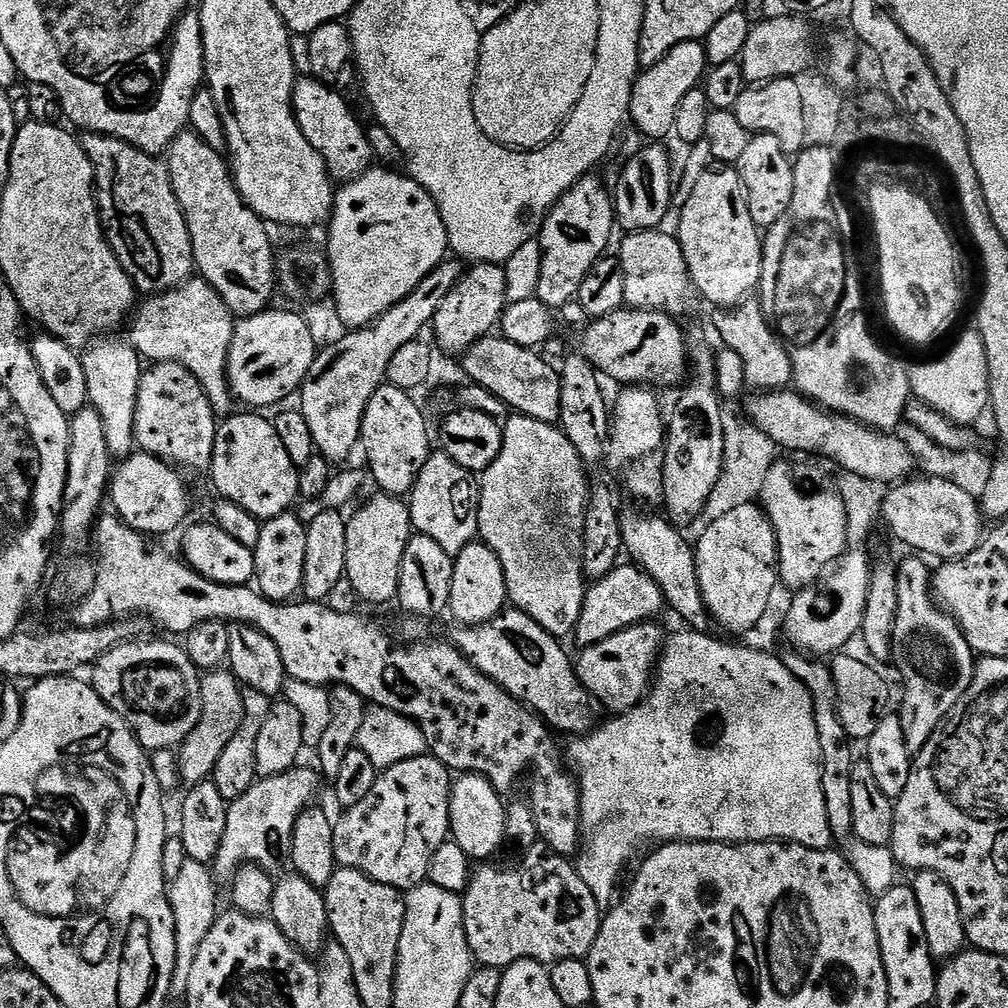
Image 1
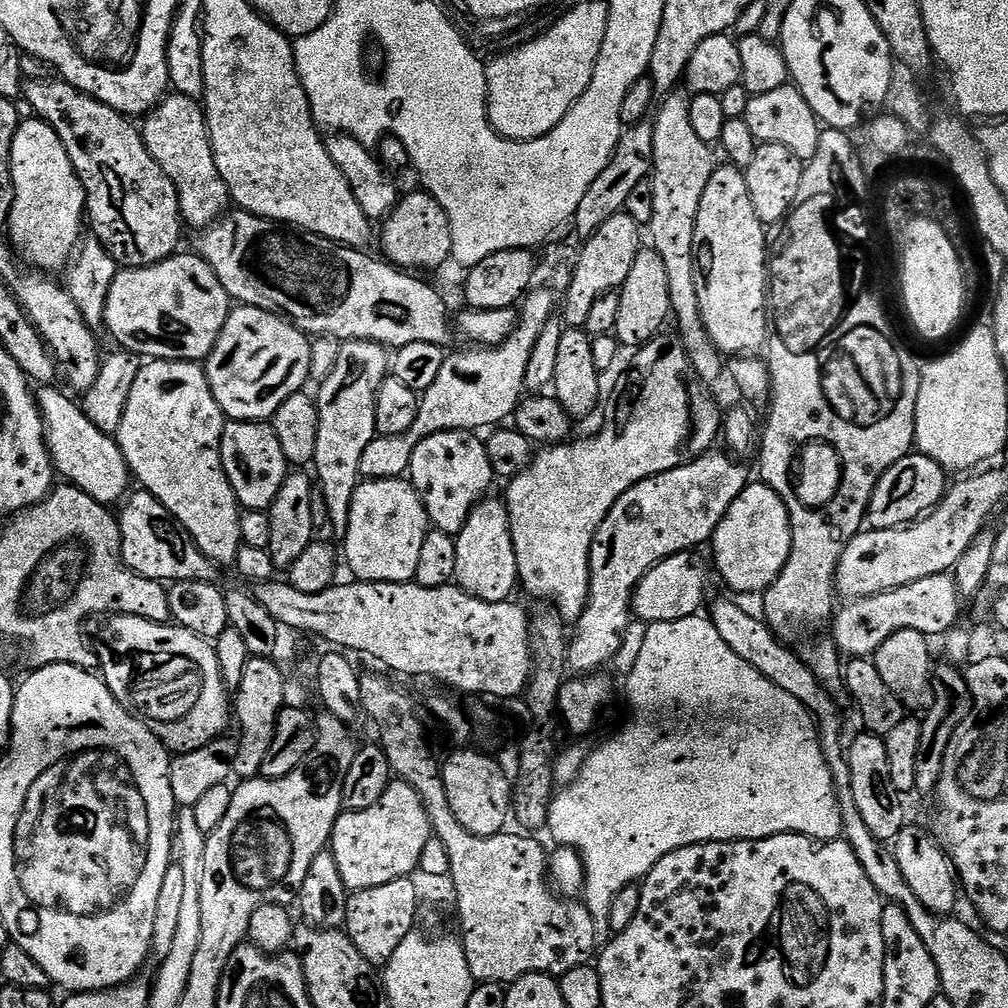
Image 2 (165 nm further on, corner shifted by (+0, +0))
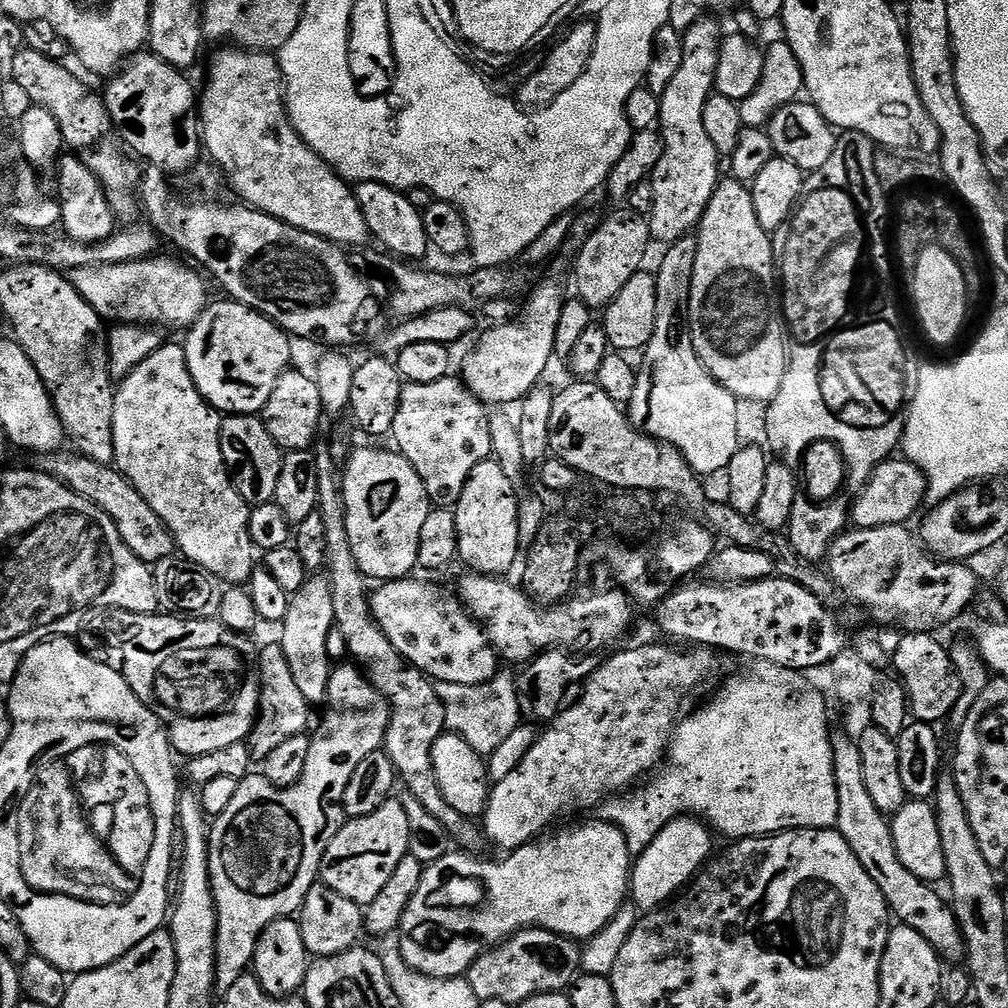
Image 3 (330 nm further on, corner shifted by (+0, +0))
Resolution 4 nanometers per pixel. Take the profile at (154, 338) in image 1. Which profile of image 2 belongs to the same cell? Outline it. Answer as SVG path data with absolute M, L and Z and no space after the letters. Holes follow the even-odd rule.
M178 252L154 266L117 271L107 295L104 328L112 334L119 347L143 359L202 362L212 352L231 309L231 296L218 281L213 268L197 253Z

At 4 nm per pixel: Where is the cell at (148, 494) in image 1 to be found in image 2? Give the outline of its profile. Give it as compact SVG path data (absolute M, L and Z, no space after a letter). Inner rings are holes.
M44 386L39 391L35 398L40 406L40 417L44 419L44 440L52 455L53 469L59 475L61 472L71 487L81 488L87 496L94 498L94 502L105 506L119 505L129 491L128 480L130 484L128 463L120 445L86 418L83 407L77 401L75 404L67 391L59 392L56 386Z

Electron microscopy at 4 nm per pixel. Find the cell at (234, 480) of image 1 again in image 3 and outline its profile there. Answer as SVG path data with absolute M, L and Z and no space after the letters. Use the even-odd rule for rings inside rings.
M225 415L220 422L220 441L224 464L241 498L250 506L273 503L278 490L282 450L274 438L270 438L270 430L266 430L263 419L259 415Z

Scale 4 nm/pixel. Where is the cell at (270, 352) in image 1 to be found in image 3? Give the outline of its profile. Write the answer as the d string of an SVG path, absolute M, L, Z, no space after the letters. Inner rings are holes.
M231 298L223 299L217 304L216 301L209 303L195 324L187 329L188 341L183 341L182 347L186 354L190 378L194 378L194 386L202 394L204 401L217 412L233 416L254 416L263 413L282 374L289 371L293 341L280 325L275 324L264 313L255 312L245 304L237 304Z

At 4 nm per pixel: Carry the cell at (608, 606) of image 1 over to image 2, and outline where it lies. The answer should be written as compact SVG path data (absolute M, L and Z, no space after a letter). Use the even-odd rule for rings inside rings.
M680 552L656 564L642 578L632 596L633 617L644 624L678 621L697 615L703 608L708 582L706 566L694 552Z

